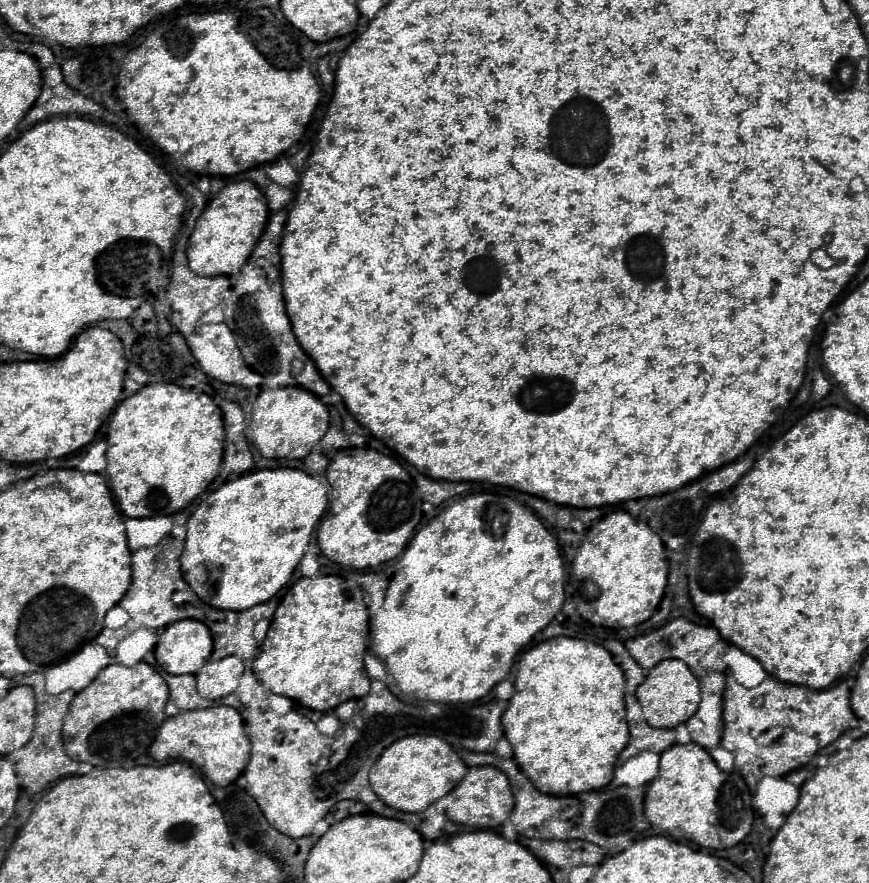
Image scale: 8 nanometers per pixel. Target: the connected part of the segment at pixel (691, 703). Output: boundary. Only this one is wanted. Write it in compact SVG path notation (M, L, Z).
M661 660L649 670L643 684L637 688L637 700L643 708L643 718L653 728L677 728L685 724L699 708L699 682L683 660Z

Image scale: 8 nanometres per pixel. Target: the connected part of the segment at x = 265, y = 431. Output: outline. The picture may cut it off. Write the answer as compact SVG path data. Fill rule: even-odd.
M261 385L261 394L253 406L251 442L265 458L305 458L315 444L325 436L329 426L329 412L323 402L305 388L267 388Z

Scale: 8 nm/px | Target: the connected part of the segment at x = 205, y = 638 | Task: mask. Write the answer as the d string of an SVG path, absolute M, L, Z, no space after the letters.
M179 620L169 624L155 648L155 658L165 672L197 674L209 660L213 636L201 620Z

